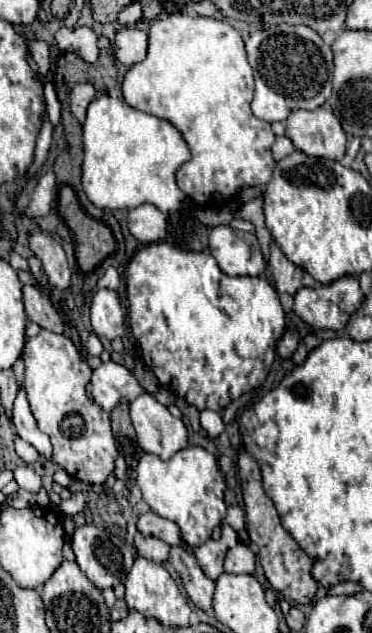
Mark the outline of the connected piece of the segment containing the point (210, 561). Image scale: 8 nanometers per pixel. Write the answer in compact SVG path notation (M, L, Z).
M222 526L220 540L208 540L200 546L194 546L194 556L200 562L200 566L208 578L216 580L224 572L224 556L238 543L237 532L234 532L230 526Z

